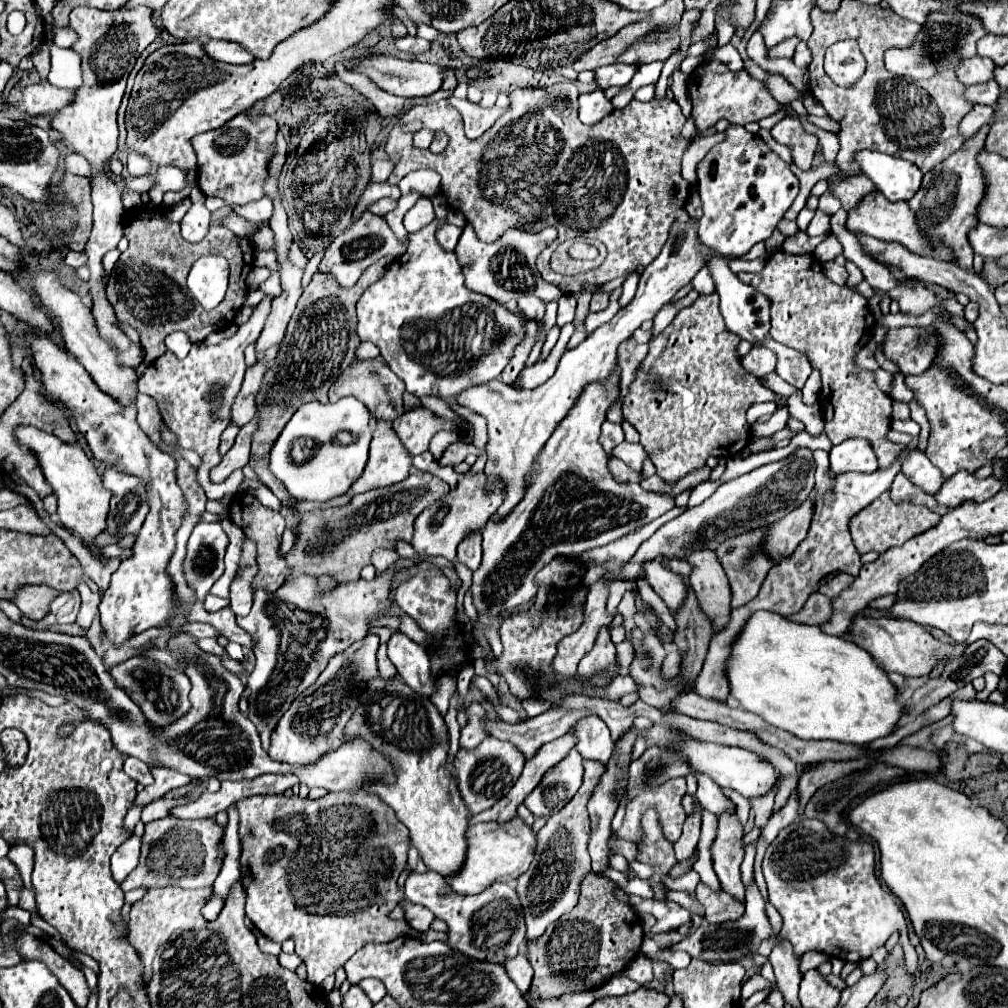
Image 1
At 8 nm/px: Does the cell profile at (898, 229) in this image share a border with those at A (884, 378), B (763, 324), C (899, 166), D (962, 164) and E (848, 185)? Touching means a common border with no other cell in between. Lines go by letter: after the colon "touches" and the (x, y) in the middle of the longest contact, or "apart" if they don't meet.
A: apart
B: apart
C: touches (890, 200)
D: touches (926, 235)
E: touches (862, 198)

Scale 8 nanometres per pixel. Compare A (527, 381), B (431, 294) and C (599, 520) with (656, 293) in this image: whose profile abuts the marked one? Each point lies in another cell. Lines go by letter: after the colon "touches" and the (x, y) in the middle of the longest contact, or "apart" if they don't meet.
A: touches (549, 377)
B: touches (474, 385)
C: touches (547, 440)

